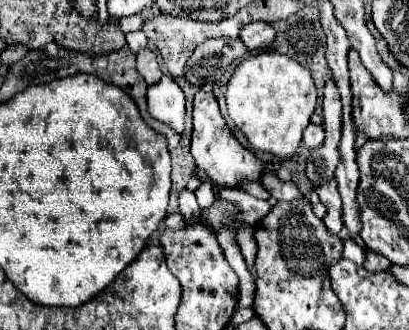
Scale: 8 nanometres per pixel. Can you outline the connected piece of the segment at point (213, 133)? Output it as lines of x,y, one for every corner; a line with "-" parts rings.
198,91
194,95
192,123
194,123
194,127
192,127
190,153
196,161
196,167
202,173
208,173
208,179
216,181
216,185
238,185
242,179
254,179
254,181
260,179
260,175
264,171
264,163
254,153
244,149
238,143
238,139
232,135
224,117
220,115
218,101
216,101
214,93

